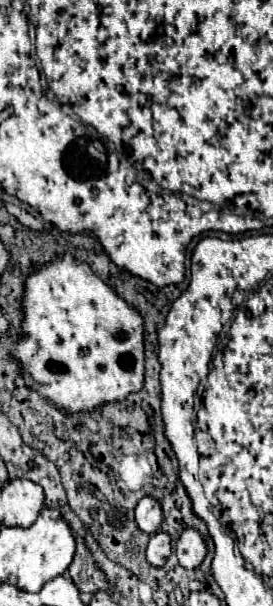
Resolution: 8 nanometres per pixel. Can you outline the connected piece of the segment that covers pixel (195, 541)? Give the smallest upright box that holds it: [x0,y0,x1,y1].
[177,528,207,568]

